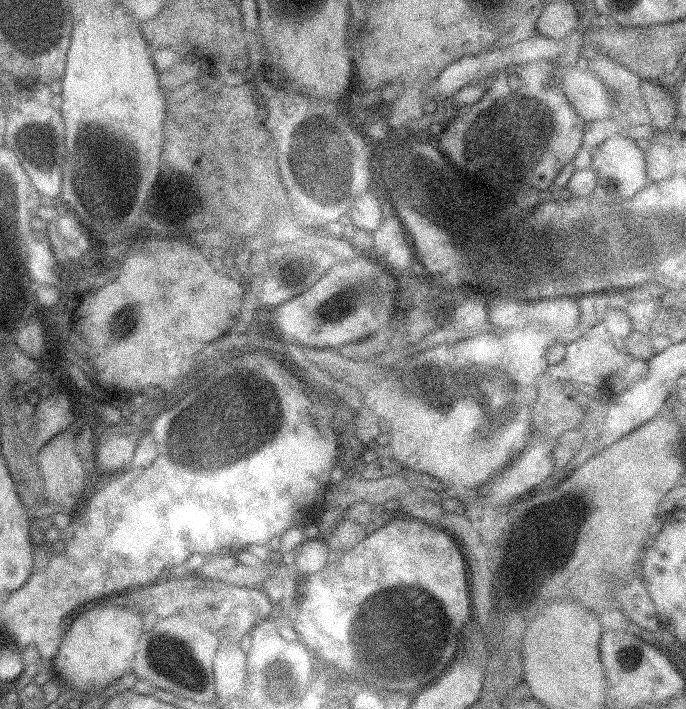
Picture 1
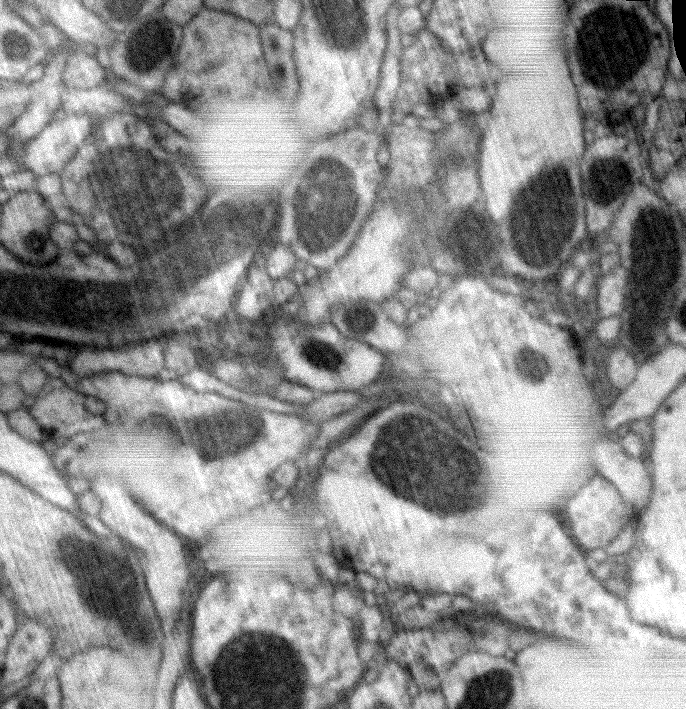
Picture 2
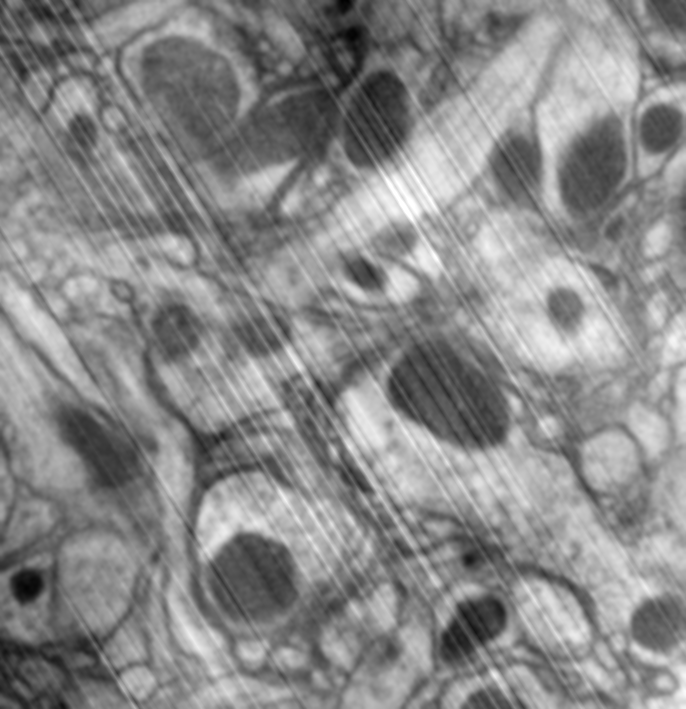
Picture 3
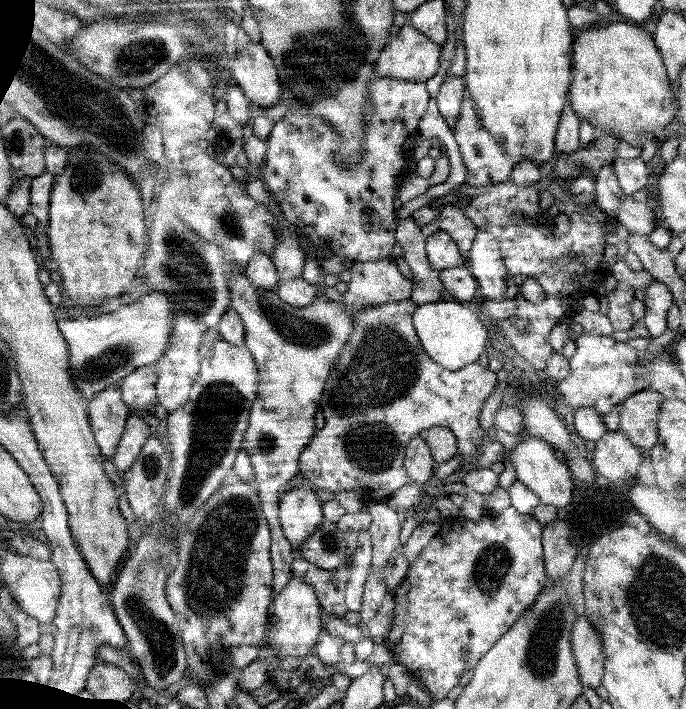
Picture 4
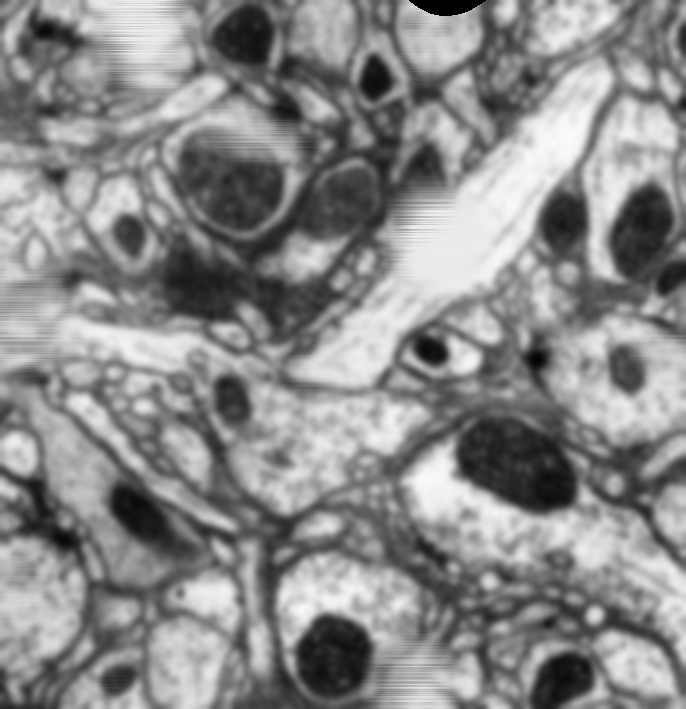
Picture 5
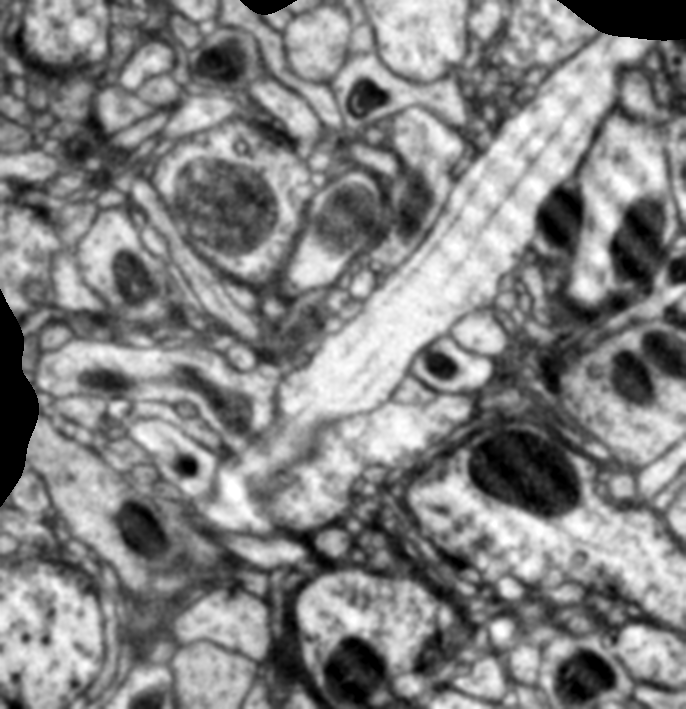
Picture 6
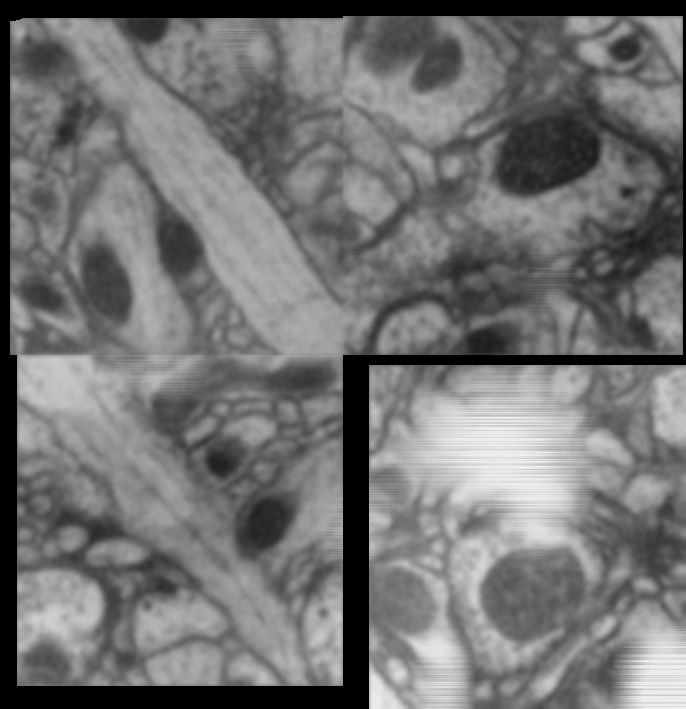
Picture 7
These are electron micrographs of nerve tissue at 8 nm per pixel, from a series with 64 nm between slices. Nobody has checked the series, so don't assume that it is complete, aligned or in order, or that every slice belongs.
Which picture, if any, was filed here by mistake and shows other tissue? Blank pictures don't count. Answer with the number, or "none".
4

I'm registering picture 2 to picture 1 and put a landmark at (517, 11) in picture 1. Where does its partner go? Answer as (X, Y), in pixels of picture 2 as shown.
(124, 61)

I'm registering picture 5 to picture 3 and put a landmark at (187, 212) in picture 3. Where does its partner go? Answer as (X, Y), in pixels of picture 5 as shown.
(240, 299)

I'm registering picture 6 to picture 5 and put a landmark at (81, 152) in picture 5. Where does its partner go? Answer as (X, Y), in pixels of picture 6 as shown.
(73, 185)

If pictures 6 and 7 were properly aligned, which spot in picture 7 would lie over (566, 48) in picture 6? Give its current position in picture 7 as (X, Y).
(176, 84)

